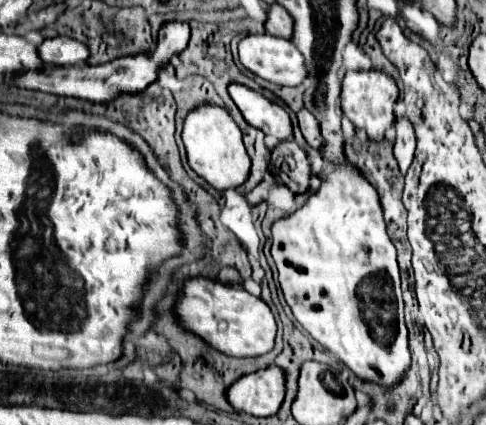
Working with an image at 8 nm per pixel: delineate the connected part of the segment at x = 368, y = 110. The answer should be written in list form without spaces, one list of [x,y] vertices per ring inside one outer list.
[[[348,71],[342,85],[342,113],[356,129],[366,131],[368,139],[382,141],[386,129],[394,123],[394,103],[398,99],[398,87],[392,77],[380,71]]]

